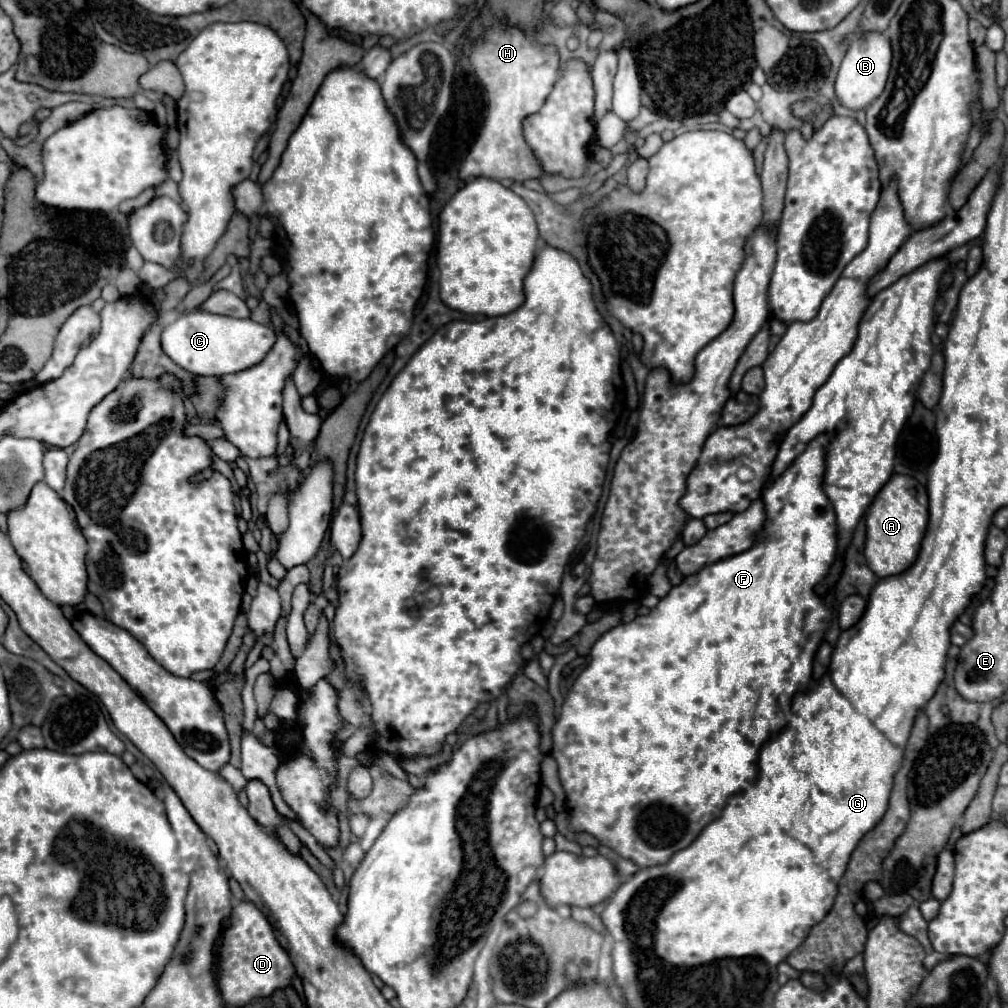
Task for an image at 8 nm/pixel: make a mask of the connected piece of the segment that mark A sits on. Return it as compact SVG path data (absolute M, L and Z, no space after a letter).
M892 475L890 481L878 491L866 513L866 547L864 557L868 567L878 577L888 577L906 571L918 551L928 525L928 497L924 487L908 475Z

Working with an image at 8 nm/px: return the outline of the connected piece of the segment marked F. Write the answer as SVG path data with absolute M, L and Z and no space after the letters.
M830 435L816 437L806 451L788 467L788 471L776 477L764 491L762 501L766 505L766 525L762 533L756 537L756 543L734 557L722 559L714 565L704 567L700 573L690 575L682 581L682 585L674 587L648 615L636 617L632 623L620 623L614 629L606 631L592 645L592 661L580 673L570 693L564 699L560 717L552 727L552 751L550 755L558 763L558 775L562 781L564 775L564 793L566 793L566 811L570 819L570 829L574 833L586 831L594 835L602 845L614 849L620 857L634 861L638 867L654 867L664 865L678 849L684 849L698 837L698 833L714 821L726 807L744 805L752 797L752 785L758 775L758 753L760 747L768 741L774 731L780 731L786 725L784 711L790 709L792 695L810 685L812 679L812 657L830 625L830 597L820 599L814 595L814 585L818 585L830 565L836 561L836 517L834 509L822 491L822 475L824 475L824 459L826 445Z

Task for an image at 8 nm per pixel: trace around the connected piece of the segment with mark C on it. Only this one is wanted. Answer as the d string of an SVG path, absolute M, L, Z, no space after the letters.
M196 309L168 323L162 329L160 341L164 353L182 369L194 375L222 377L228 373L244 371L260 363L276 343L276 333L274 329L260 325L252 319L234 319L234 317L214 315L204 309Z

